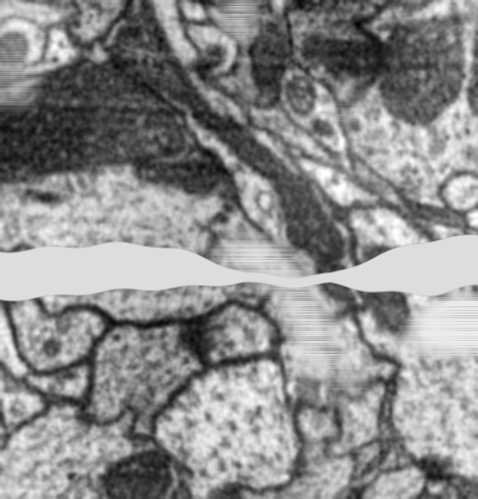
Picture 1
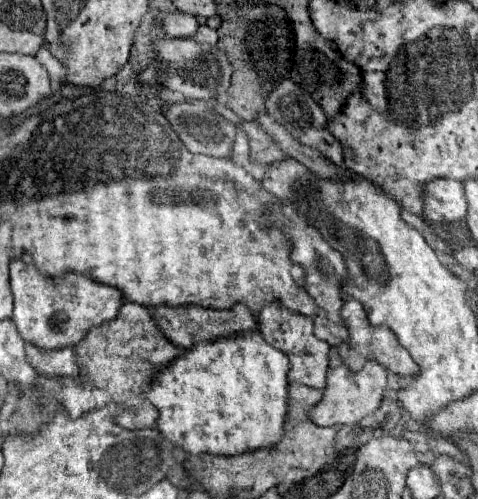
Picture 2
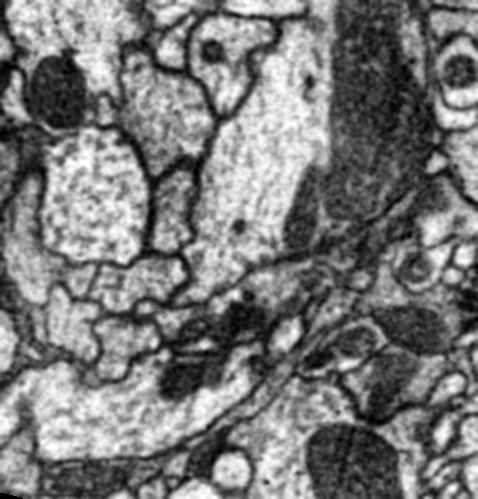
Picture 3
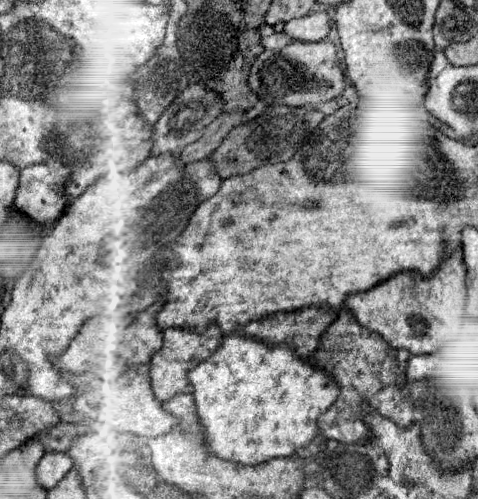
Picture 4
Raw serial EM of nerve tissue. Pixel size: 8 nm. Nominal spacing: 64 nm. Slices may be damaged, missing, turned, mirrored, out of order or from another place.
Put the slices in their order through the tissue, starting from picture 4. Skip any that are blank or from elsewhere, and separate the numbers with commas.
4, 2, 3, 1

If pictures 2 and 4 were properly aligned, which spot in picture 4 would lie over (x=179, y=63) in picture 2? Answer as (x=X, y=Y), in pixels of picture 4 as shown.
(x=298, y=71)

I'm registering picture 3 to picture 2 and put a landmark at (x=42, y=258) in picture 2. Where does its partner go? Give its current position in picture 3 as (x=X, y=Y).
(x=280, y=57)

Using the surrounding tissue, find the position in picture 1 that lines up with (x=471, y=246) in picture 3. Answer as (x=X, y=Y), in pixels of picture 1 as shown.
(x=175, y=1)

